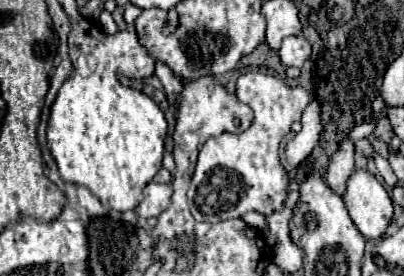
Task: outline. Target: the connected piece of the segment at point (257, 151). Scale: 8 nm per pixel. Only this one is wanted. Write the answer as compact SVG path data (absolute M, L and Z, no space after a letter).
M247 72L235 82L235 96L249 104L255 112L251 126L241 134L219 134L209 138L197 160L197 168L189 186L191 214L199 222L221 222L239 218L251 210L265 216L283 208L287 200L289 176L279 162L279 144L289 134L291 124L301 120L301 112L311 102L311 96L301 86L287 86L283 78L267 72Z

